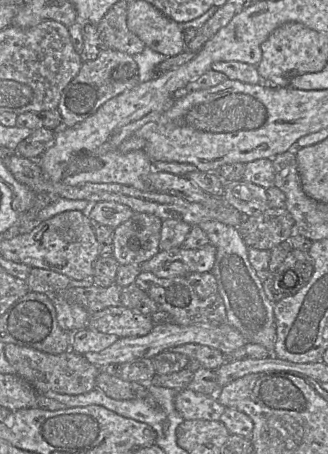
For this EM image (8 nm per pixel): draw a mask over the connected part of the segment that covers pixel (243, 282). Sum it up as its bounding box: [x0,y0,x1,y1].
[199,220,276,355]

